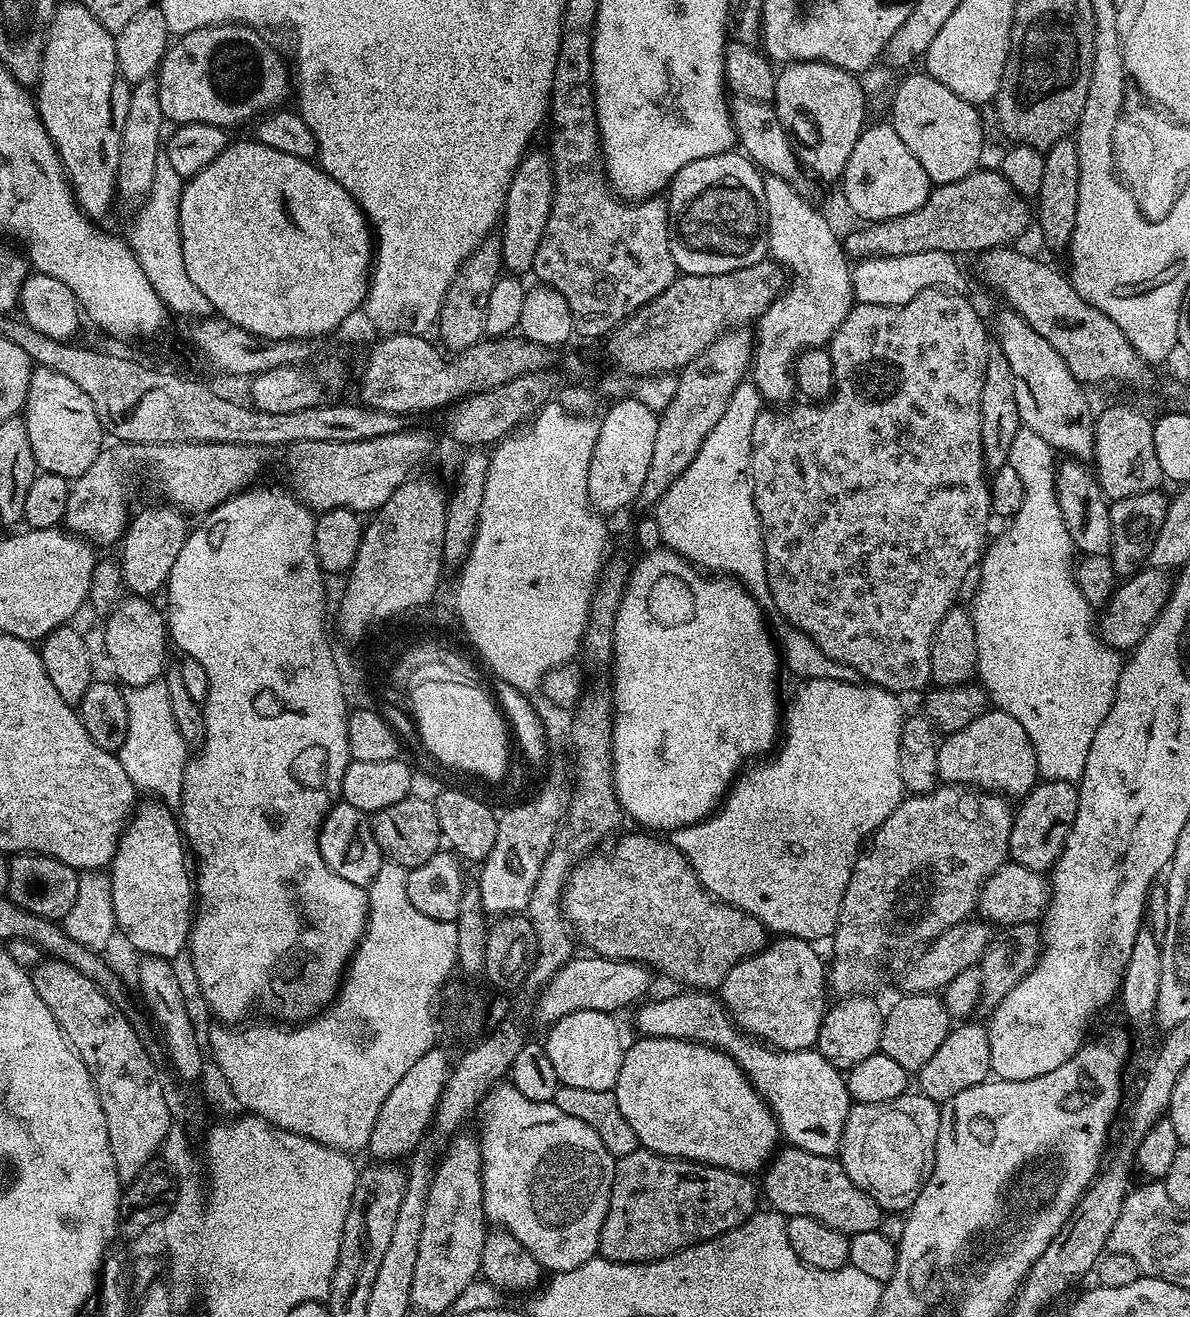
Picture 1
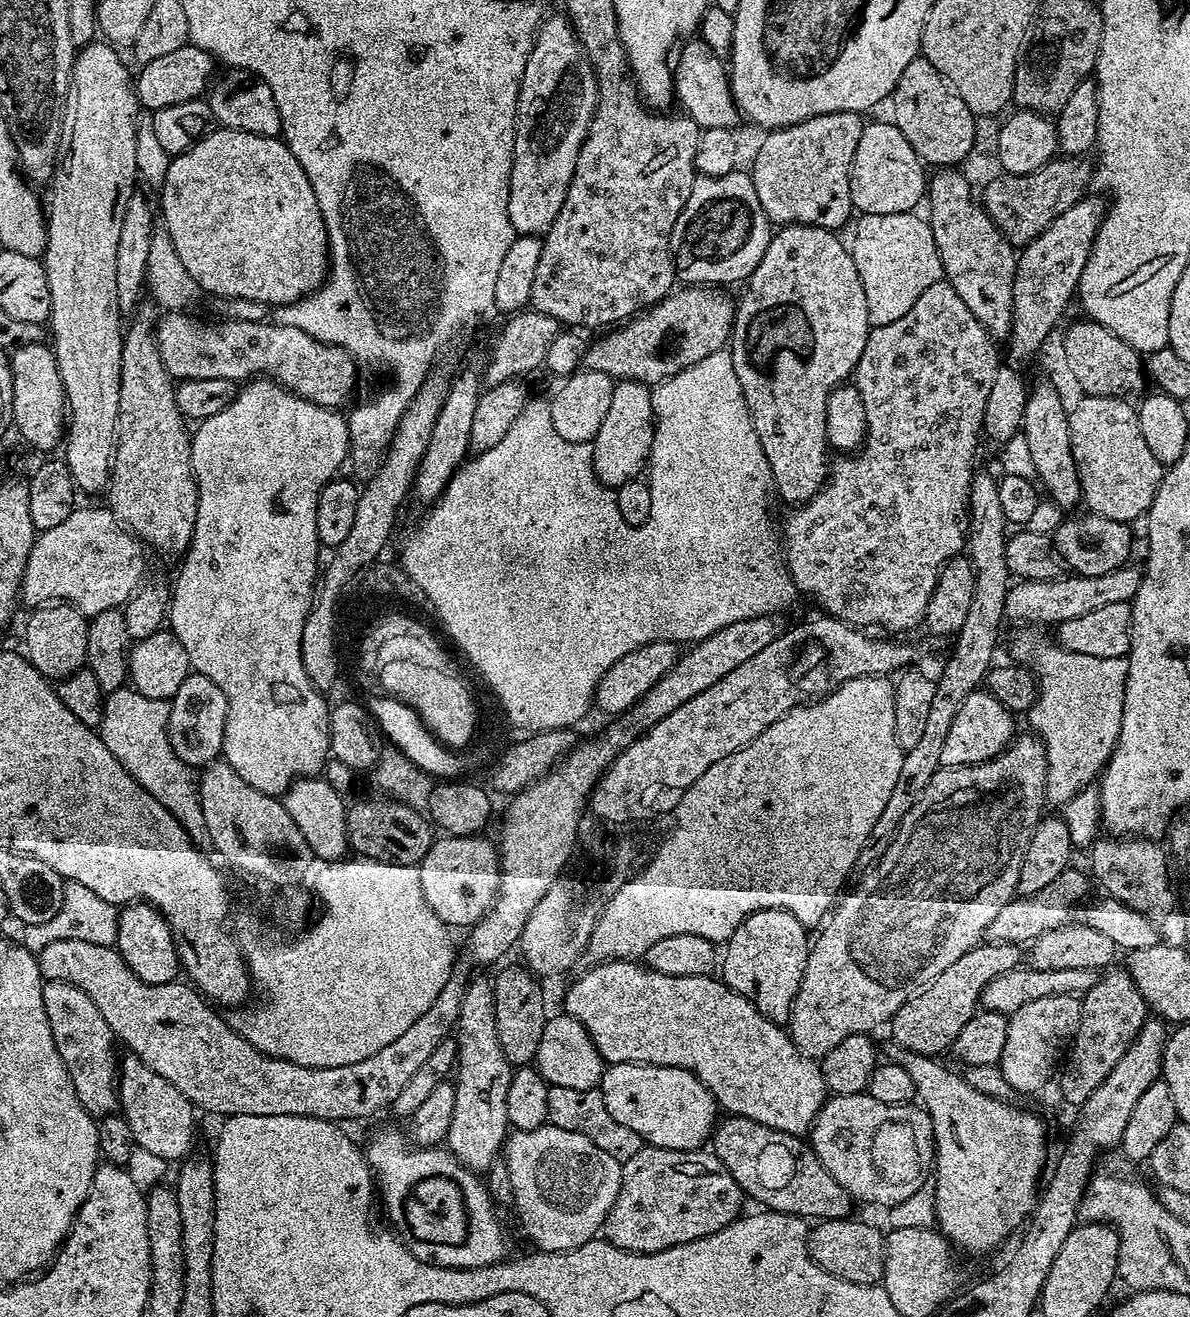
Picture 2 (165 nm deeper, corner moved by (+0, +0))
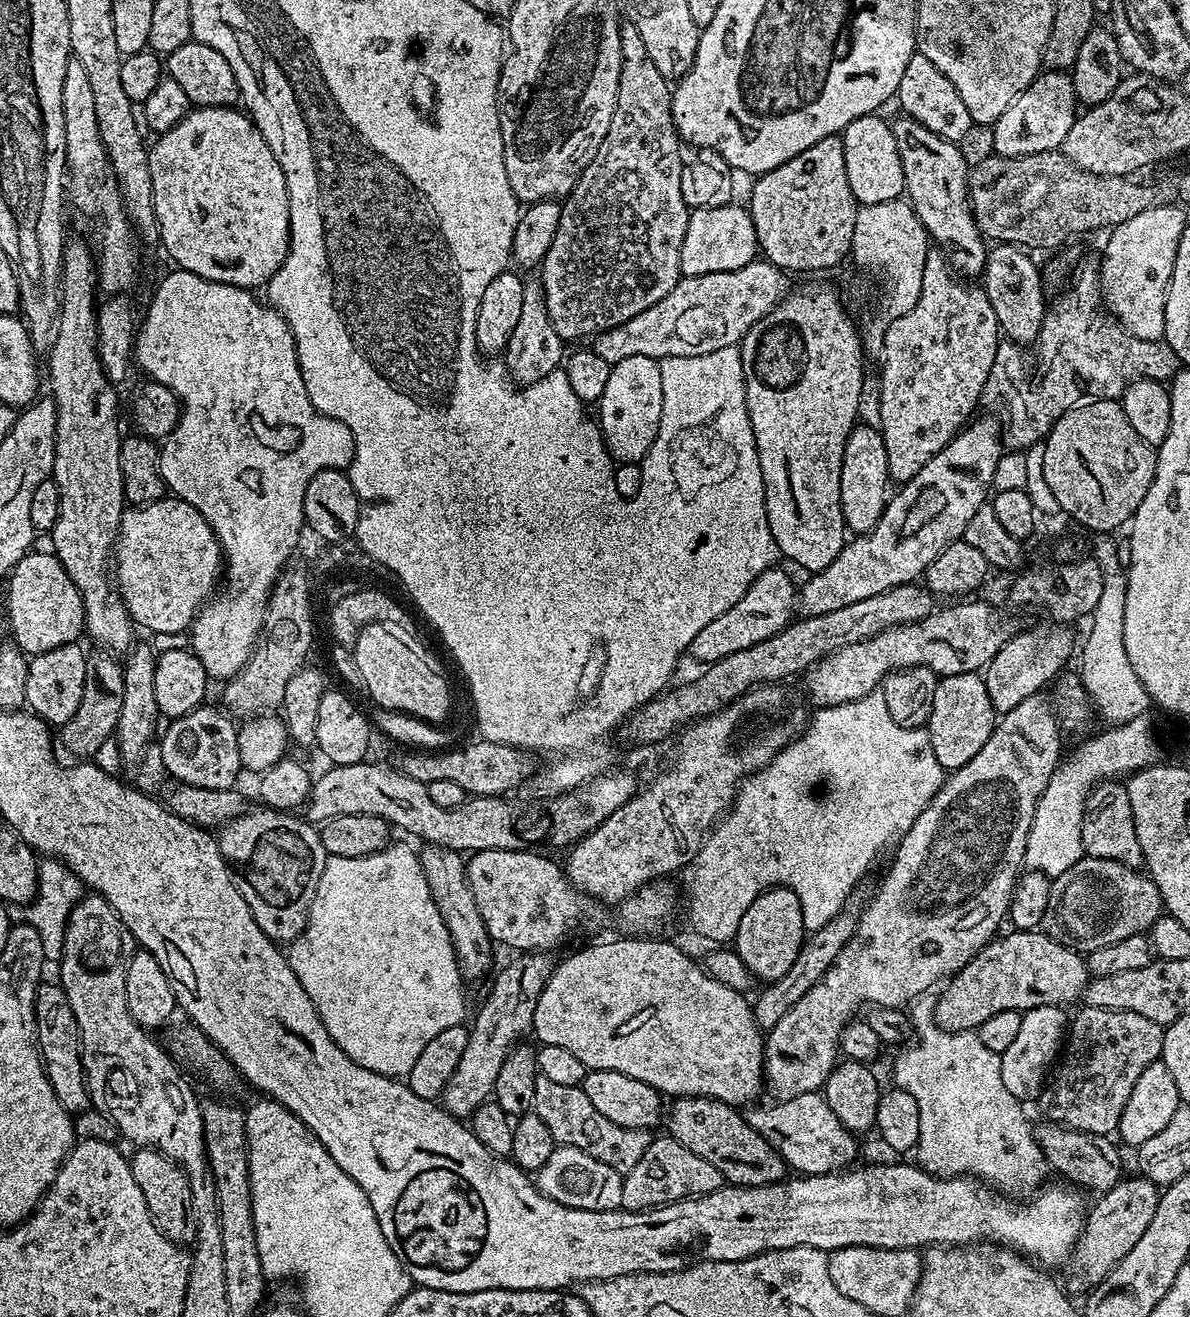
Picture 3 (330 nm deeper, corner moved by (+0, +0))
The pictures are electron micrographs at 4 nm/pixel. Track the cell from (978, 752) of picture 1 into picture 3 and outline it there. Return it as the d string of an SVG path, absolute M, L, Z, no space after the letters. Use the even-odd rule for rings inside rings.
M980 672L939 677L934 690L934 706L926 725L934 758L938 758L945 770L966 766L966 762L986 746L990 734L996 729L997 719L998 713L990 702L990 694L986 694L986 682Z

